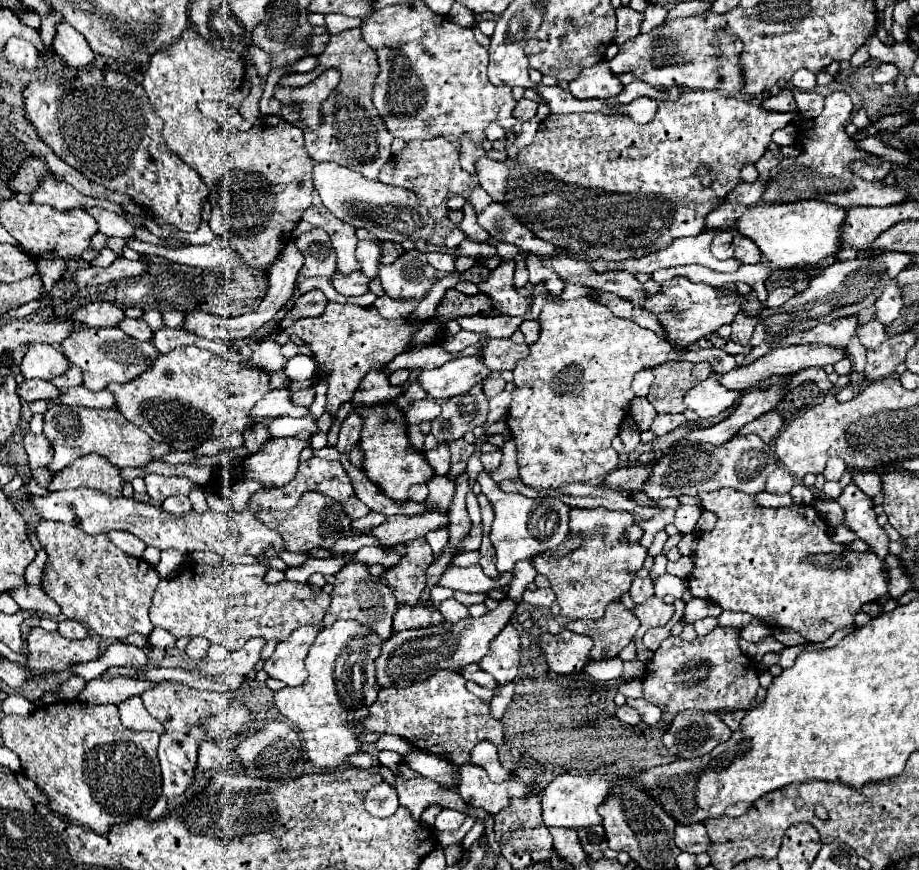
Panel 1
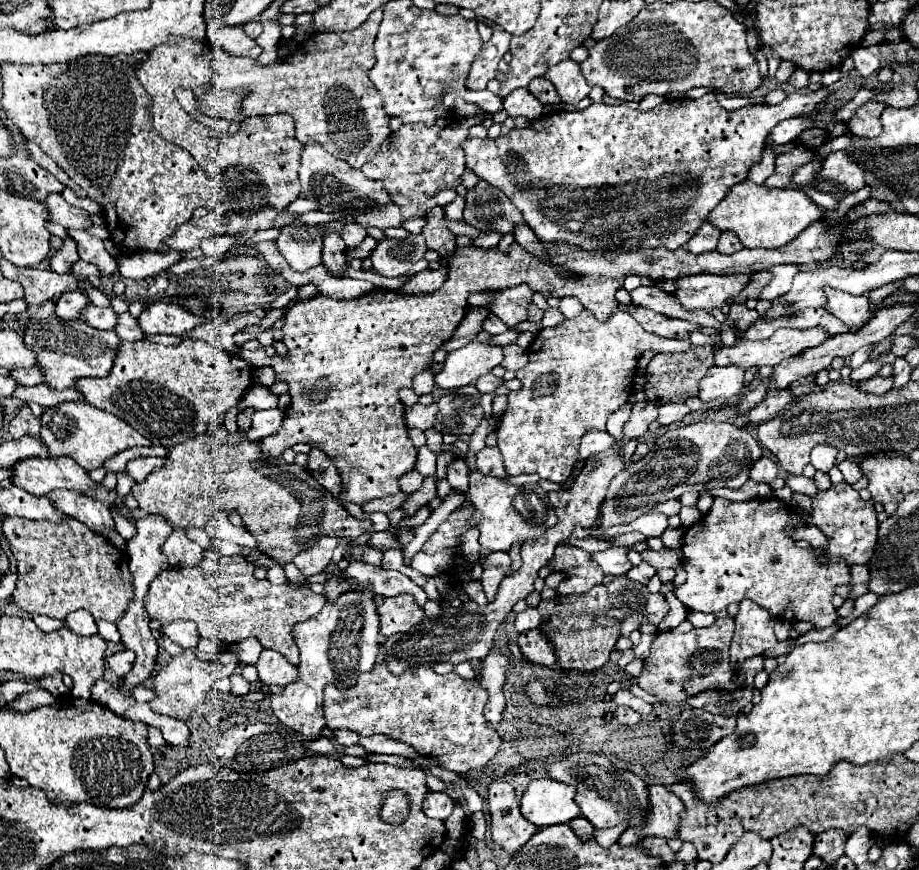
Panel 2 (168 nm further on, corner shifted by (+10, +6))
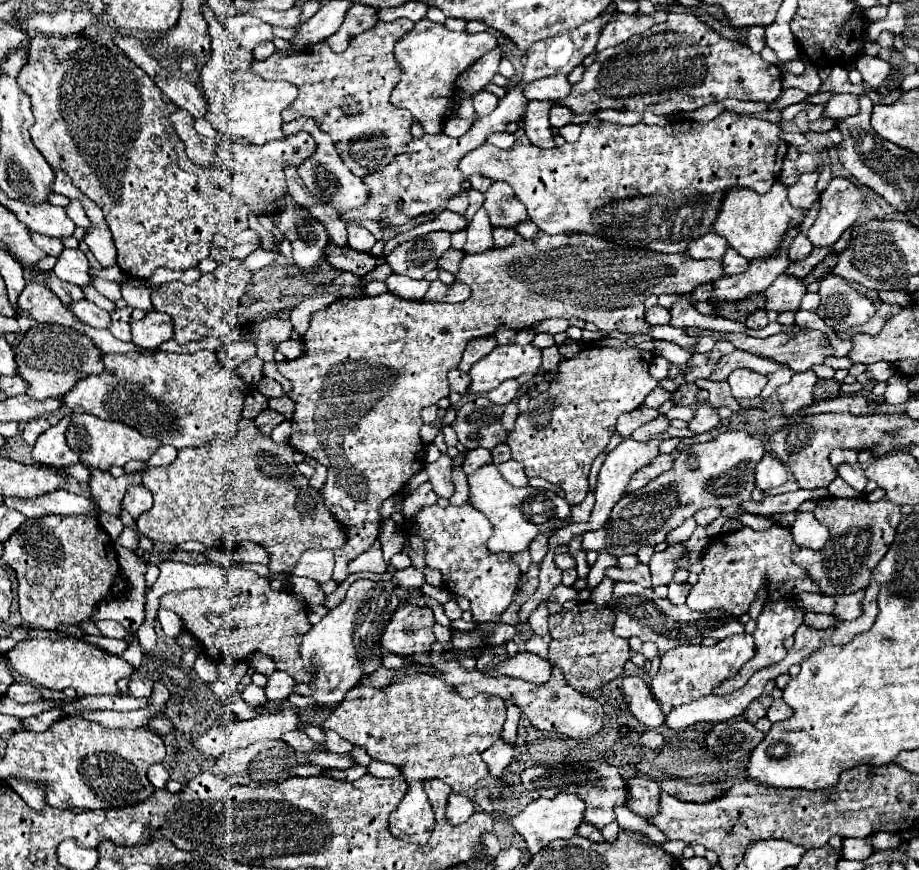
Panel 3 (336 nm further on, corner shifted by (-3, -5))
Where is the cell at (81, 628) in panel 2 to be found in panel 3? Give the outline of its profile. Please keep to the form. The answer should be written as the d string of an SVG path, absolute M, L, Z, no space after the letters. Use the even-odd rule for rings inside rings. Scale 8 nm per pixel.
M98 620L96 626L98 626L98 630L100 630L102 636L110 636L110 638L126 638L126 634L128 634L126 628L124 628L120 622L116 622L116 620Z

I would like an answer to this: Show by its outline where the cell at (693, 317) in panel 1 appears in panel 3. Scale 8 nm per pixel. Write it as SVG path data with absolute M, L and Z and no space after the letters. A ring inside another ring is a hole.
M790 230L776 256L770 256L764 260L752 260L746 272L734 274L734 276L724 276L724 278L716 280L712 284L714 290L712 290L708 304L736 302L736 300L742 300L744 296L764 292L776 280L776 276L788 268L788 264L790 264L788 248L790 248L794 236L796 236L796 230Z

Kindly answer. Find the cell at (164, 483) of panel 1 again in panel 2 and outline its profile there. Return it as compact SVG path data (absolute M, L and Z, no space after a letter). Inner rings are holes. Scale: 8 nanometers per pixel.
M225 427L179 443L179 459L149 473L147 481L143 485L133 485L131 493L145 513L161 515L171 527L203 529L215 511L223 511L227 515L237 511L245 529L255 537L257 549L281 565L291 563L297 553L301 553L307 545L315 545L321 537L357 539L371 529L371 521L361 521L349 515L349 511L325 487L321 487L305 467L287 465L283 457L265 455L261 453L259 441L249 441L243 431L227 433Z

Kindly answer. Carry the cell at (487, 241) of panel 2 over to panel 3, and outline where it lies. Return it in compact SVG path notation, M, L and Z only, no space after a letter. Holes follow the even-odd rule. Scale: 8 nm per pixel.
M496 228L494 230L494 248L506 248L512 240L516 240L516 230L512 228Z

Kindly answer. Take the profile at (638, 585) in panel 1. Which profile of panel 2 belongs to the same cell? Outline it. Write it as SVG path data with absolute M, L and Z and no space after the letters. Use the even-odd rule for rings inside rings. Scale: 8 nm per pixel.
M639 563L637 567L631 567L629 569L629 573L627 573L627 577L631 577L631 581L639 581L639 583L643 583L643 585L647 585L647 581L655 575L657 571L655 571L655 567L651 567L649 563Z

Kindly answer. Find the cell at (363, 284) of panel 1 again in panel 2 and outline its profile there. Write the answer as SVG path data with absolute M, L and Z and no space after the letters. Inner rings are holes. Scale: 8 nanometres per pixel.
M327 231L323 235L323 265L331 273L335 273L337 277L341 277L345 263L347 263L347 255L345 255L343 239L339 237L339 233Z

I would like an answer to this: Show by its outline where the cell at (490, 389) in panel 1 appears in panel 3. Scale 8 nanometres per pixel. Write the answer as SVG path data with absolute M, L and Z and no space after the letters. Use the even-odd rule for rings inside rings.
M506 380L496 390L492 390L488 394L488 398L496 404L508 404L516 396L516 390L518 390L518 382L516 380Z

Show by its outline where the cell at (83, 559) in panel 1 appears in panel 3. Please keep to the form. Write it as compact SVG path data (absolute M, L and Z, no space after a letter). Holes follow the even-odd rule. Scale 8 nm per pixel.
M44 516L26 520L10 540L4 542L4 560L18 574L18 604L24 622L32 628L56 630L64 624L78 626L92 618L96 604L112 596L112 588L120 582L120 566L116 562L110 536L94 516Z

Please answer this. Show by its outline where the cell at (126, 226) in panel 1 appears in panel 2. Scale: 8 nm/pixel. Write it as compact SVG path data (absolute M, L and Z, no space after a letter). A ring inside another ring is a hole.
M49 193L43 199L43 205L47 207L47 215L49 221L63 225L65 229L89 229L93 227L89 223L89 215L83 209L77 209L73 205L69 205L61 193Z

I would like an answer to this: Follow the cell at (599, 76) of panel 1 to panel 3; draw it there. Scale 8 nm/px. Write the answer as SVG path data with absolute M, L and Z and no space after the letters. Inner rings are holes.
M548 76L548 78L540 78L530 82L524 88L524 96L528 100L564 100L564 96L568 96L568 92L572 90L572 84L568 82L566 76Z

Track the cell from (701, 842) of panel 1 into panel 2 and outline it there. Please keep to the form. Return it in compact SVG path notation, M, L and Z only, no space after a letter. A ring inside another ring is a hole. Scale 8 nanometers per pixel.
M649 785L649 809L647 819L639 827L627 829L619 843L633 845L635 841L643 841L645 837L663 837L675 839L677 837L677 823L683 811L683 803L667 791L663 785Z

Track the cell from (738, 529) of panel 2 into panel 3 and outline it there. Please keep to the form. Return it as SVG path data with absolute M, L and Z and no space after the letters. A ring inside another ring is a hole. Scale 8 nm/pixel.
M772 524L768 530L752 530L750 526L742 526L736 532L726 532L710 538L708 548L702 552L702 572L698 574L698 582L692 586L686 606L696 612L724 610L730 616L738 618L748 612L750 604L758 598L762 588L768 588L764 606L776 604L776 600L784 600L780 594L780 586L788 580L804 580L808 572L792 562L792 534L790 528Z

